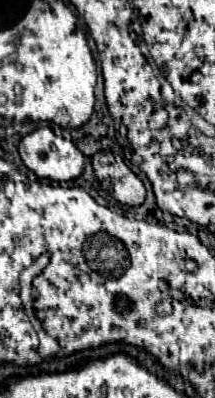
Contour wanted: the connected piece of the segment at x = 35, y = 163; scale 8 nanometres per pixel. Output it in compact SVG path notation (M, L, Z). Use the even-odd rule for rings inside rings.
M40 127L24 135L18 143L24 165L42 179L70 181L84 169L80 149L66 137L56 135L50 127Z

